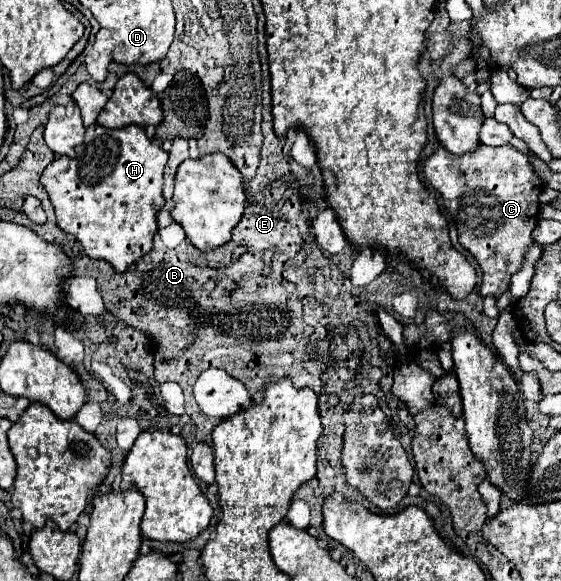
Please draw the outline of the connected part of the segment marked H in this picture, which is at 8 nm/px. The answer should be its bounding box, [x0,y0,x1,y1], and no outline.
[40,123,168,273]

